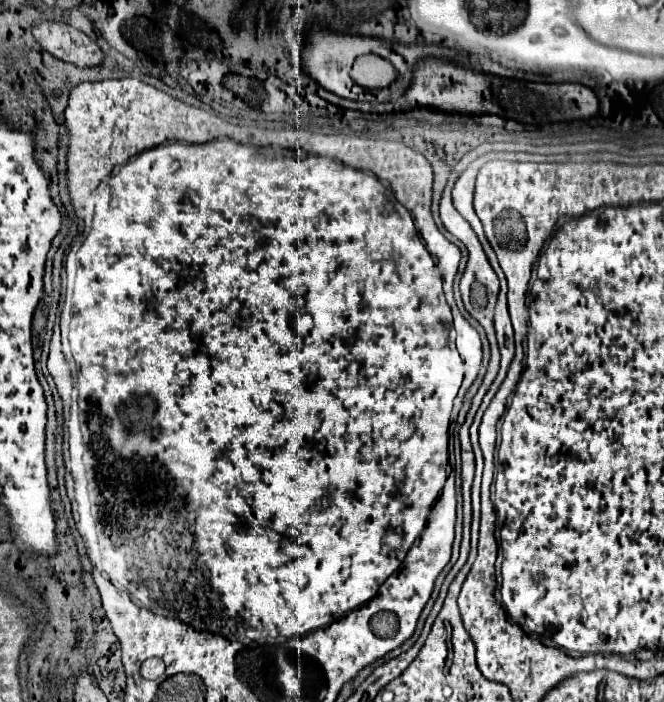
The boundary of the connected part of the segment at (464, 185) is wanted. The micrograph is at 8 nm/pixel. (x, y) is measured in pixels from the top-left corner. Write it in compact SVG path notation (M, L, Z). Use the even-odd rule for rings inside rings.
M490 152L490 154L484 154L484 156L480 156L480 158L476 158L476 160L460 174L460 178L456 180L456 184L454 184L454 188L452 188L452 200L454 200L456 210L472 224L472 228L474 228L474 232L476 232L476 236L480 238L480 242L482 242L484 248L492 248L492 246L488 244L488 240L486 240L486 236L484 236L484 230L482 230L482 224L480 224L480 220L478 220L474 208L472 208L472 194L474 194L474 180L476 180L476 174L478 174L480 166L482 166L484 162L488 162L488 160L492 160L492 158L500 158L500 154Z

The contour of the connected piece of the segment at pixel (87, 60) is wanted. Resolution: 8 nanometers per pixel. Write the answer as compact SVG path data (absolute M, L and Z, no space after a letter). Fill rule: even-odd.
M42 20L32 26L32 36L46 52L62 62L82 68L96 68L104 62L104 52L98 44L70 24Z

